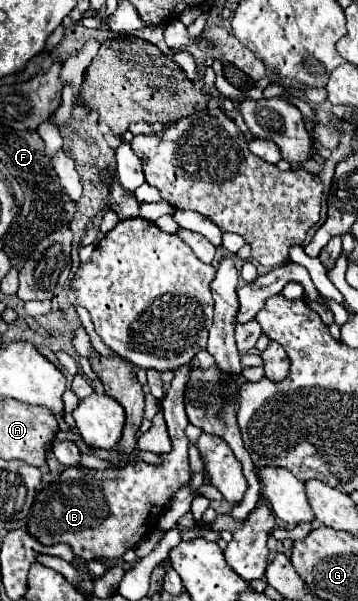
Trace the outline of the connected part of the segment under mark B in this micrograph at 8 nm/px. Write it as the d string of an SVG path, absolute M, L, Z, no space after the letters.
M196 360L174 372L174 380L162 400L162 412L172 440L172 452L162 454L162 464L150 466L146 462L134 462L130 468L122 470L88 470L68 466L60 472L58 480L36 494L26 522L30 536L44 546L60 542L68 544L82 560L116 560L156 528L164 504L178 488L188 484L192 476L188 466L188 438L184 434L184 428L188 426L184 390L192 368L196 368Z

